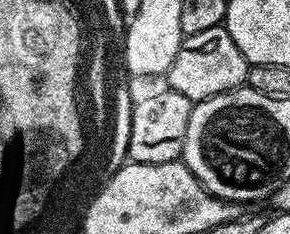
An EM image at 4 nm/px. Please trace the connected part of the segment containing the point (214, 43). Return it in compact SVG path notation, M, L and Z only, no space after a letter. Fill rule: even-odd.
M217 25L208 27L208 31L200 31L200 35L192 35L183 40L169 71L168 85L189 101L197 103L245 86L247 68L247 59L240 47L236 47L232 35L228 35L225 27Z

